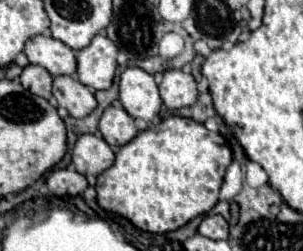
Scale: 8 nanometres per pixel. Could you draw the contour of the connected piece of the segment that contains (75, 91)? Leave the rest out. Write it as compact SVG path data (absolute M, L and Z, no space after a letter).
M56 76L52 94L58 100L58 106L66 108L74 118L84 118L96 108L92 90L72 76Z

